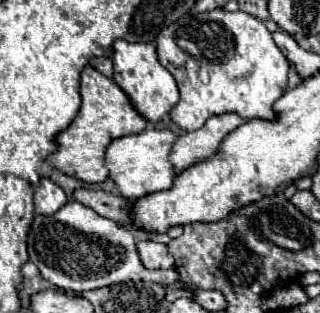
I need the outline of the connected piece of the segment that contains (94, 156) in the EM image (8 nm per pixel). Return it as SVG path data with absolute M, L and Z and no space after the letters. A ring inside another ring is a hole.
M88 65L82 71L82 107L74 121L56 135L58 151L52 153L48 161L64 175L76 177L84 183L102 183L108 177L108 169L104 167L104 151L108 143L116 137L142 133L146 127L146 119L132 107L126 93L112 79Z

